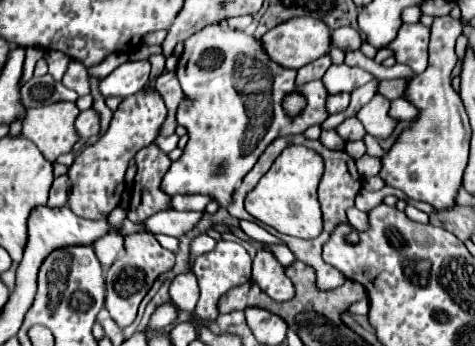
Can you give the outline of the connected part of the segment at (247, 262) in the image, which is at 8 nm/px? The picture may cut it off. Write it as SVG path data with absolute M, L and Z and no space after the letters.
M220 240L212 252L196 258L194 274L196 274L198 286L200 286L200 300L198 300L198 306L196 306L194 312L204 320L216 320L218 318L218 306L216 304L218 304L220 296L224 292L228 292L230 288L250 280L250 276L252 276L252 258L248 256L248 252L244 250L242 244Z

